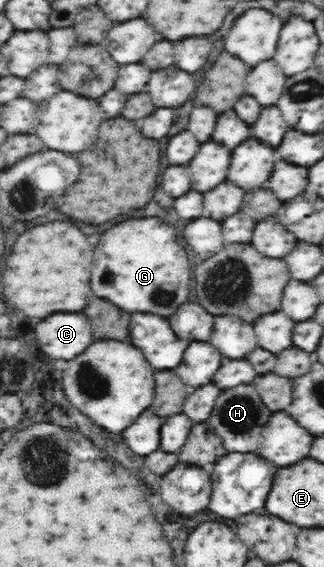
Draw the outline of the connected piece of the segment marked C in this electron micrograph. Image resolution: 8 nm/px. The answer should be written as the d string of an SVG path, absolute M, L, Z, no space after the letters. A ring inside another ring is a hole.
M54 313L36 327L44 355L70 361L92 343L90 321L84 313Z

